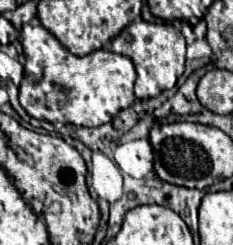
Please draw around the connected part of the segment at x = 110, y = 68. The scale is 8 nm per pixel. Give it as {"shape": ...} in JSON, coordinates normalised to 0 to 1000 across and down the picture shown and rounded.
{"shape":[[[163,86],[112,94],[94,110],[94,216],[112,233],[103,257],[103,314],[86,339],[86,429],[103,453],[146,478],[146,486],[197,486],[215,502],[258,494],[258,502],[309,502],[335,518],[425,518],[481,494],[481,478],[558,437],[575,420],[575,331],[584,331],[584,290],[575,265],[549,233],[481,216],[481,208],[395,208],[386,224],[361,224],[352,241],[309,224],[292,200],[258,184],[258,167]]]}

